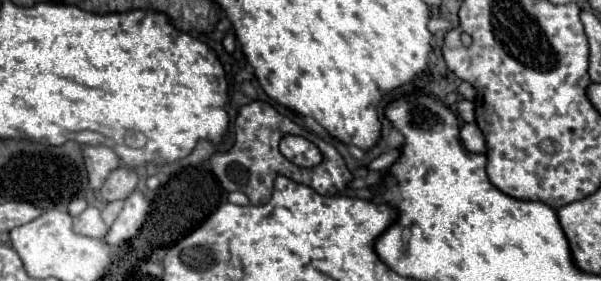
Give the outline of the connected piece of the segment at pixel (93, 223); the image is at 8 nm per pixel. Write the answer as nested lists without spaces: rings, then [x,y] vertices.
[[[87,206],[79,216],[73,218],[73,230],[81,236],[89,236],[89,238],[103,238],[105,236],[105,222],[101,218],[99,208],[95,206]]]

